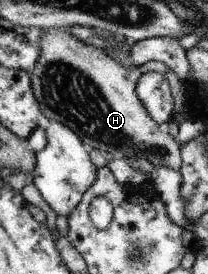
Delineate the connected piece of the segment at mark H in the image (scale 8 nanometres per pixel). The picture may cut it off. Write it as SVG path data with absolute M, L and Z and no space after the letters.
M50 27L42 30L44 30L44 38L40 42L40 58L37 60L36 67L30 72L33 93L41 105L41 113L46 118L73 129L87 148L101 150L104 154L112 154L114 159L129 159L140 155L146 157L153 164L154 169L165 166L179 171L182 160L177 139L174 139L167 129L160 128L160 125L146 112L136 89L140 76L144 72L150 72L150 70L166 72L166 65L160 61L148 61L148 64L140 65L140 68L131 69L121 65L108 52L77 39L70 29Z

